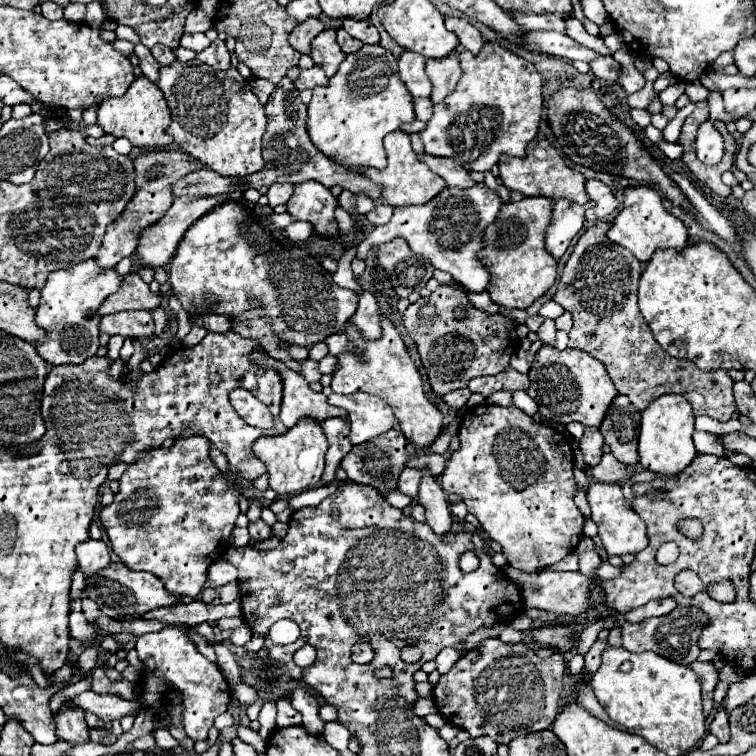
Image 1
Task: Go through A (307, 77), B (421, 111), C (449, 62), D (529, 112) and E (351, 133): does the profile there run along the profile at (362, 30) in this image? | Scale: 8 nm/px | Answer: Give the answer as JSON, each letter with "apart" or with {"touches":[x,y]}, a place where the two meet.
{"A":"apart","B":"apart","C":"apart","D":"apart","E":{"touches":[370,44]}}

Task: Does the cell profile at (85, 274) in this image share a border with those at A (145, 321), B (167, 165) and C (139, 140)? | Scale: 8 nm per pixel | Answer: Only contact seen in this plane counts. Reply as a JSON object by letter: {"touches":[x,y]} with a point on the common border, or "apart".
{"A":{"touches":[98,325]},"B":{"touches":[102,267]},"C":"apart"}

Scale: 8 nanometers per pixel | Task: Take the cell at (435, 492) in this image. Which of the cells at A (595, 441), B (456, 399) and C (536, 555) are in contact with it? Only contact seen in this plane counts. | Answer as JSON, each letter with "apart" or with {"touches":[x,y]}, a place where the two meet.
{"A":"apart","B":"apart","C":{"touches":[442,487]}}

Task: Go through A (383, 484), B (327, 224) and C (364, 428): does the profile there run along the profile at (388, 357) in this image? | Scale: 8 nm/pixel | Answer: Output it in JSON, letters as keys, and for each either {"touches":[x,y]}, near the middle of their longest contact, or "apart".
{"A":{"touches":[406,437]},"B":"apart","C":{"touches":[373,395]}}

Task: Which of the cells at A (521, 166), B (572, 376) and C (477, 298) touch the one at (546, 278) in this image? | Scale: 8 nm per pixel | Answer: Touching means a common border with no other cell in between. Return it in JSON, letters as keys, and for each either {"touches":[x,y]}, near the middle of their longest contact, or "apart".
{"A":{"touches":[540,196]},"B":"apart","C":{"touches":[491,299]}}

